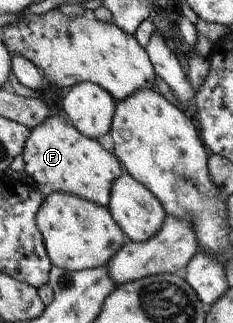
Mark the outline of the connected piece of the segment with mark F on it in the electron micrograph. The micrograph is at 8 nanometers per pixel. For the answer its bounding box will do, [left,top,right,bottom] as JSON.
[20,116,123,207]

